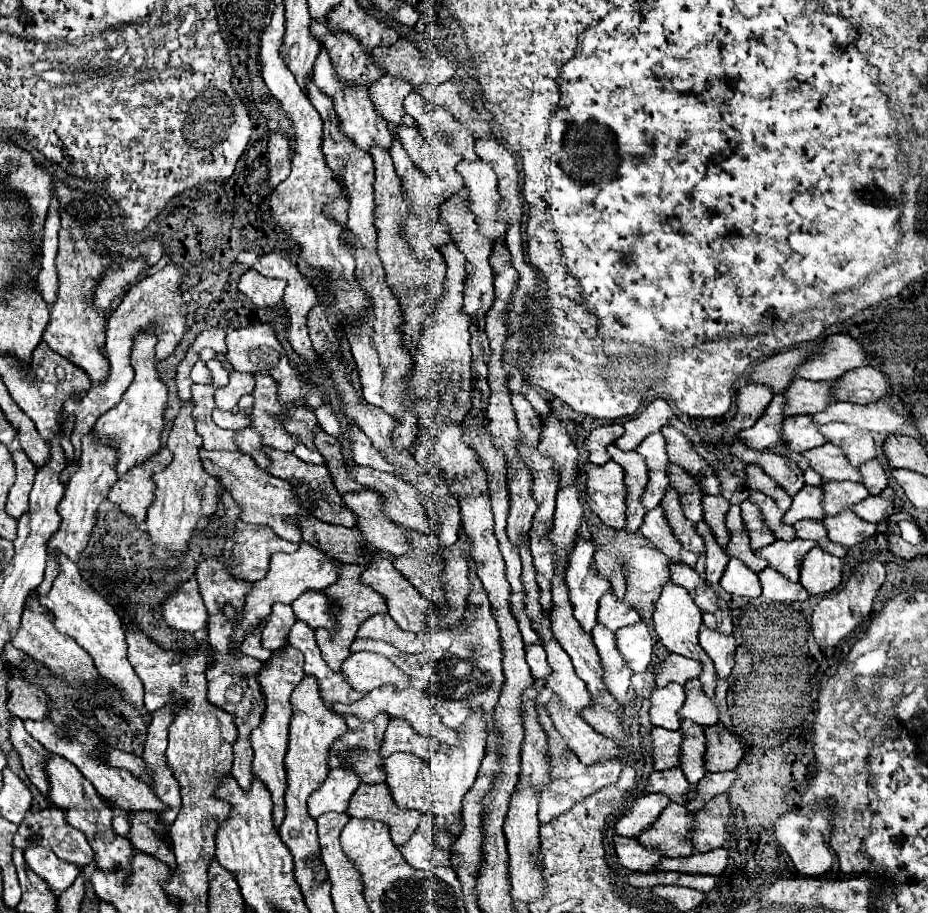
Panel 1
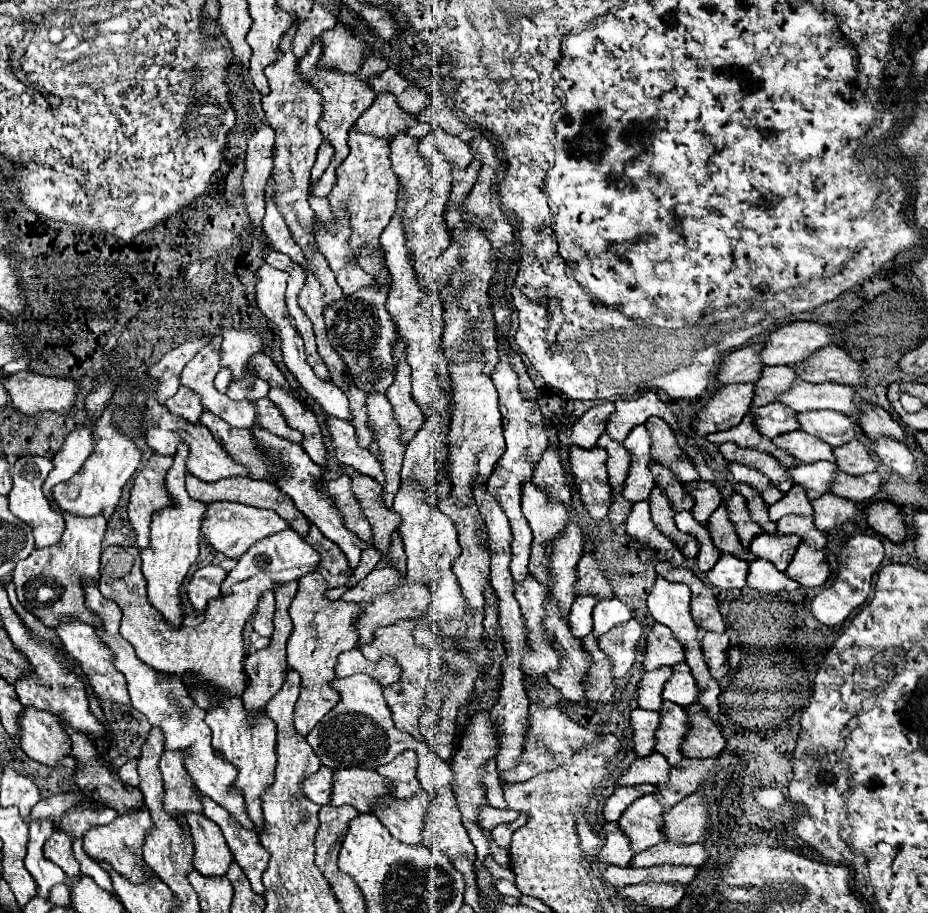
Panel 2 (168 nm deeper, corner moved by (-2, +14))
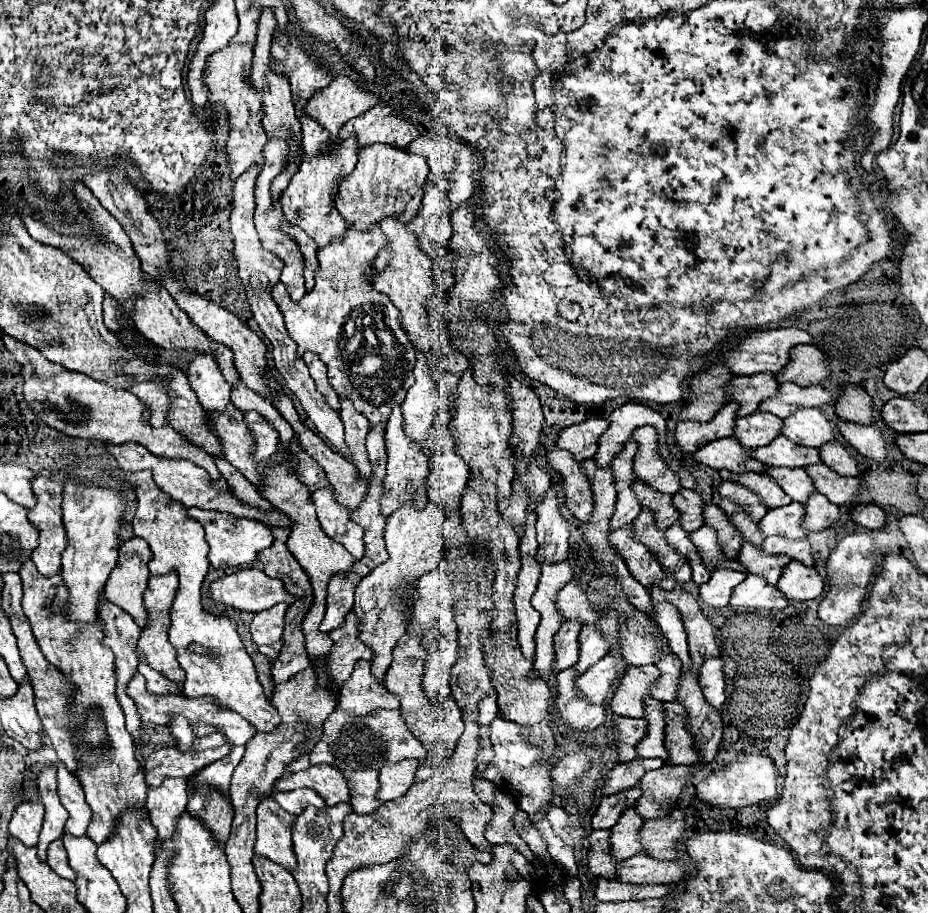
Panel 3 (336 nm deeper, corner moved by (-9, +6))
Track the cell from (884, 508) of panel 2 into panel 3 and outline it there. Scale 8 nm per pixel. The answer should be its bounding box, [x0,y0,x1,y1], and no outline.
[853,504,885,530]

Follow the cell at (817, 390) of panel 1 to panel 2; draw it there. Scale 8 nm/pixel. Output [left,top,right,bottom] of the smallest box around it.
[752,366,798,406]

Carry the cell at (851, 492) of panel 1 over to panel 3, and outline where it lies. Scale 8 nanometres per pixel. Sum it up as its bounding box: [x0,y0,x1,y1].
[767,468,815,504]

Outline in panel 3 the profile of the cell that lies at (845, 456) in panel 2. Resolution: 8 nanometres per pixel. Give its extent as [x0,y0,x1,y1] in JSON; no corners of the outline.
[821,440,861,476]

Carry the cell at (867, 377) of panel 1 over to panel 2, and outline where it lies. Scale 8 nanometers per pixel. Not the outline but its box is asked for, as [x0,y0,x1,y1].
[792,344,862,384]

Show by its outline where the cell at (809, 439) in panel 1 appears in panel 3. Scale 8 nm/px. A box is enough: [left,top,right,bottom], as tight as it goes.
[735,412,783,448]

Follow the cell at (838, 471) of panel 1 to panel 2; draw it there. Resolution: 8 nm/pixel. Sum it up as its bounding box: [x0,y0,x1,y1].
[772,430,834,464]

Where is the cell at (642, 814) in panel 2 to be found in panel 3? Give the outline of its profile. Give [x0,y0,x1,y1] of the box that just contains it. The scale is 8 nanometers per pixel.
[611,808,643,860]

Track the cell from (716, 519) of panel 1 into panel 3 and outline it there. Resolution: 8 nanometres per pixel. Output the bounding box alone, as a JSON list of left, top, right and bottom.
[673,490,705,532]

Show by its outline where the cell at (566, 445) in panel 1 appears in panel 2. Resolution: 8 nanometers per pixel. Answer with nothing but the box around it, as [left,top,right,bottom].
[534,448,570,506]

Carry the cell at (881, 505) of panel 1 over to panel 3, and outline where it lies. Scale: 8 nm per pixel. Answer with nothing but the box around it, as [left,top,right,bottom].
[807,464,861,506]

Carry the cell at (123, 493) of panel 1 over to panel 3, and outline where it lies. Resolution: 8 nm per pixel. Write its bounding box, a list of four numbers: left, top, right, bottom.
[127,470,281,734]

